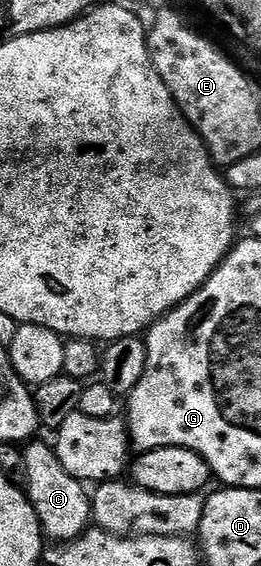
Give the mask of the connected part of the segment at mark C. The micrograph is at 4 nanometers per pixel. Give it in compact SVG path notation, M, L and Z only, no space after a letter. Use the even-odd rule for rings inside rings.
M34 439L22 449L24 467L26 468L26 484L24 492L30 498L36 511L42 532L51 542L65 543L75 541L86 532L92 521L92 497L87 486L77 481L60 463L53 444Z

